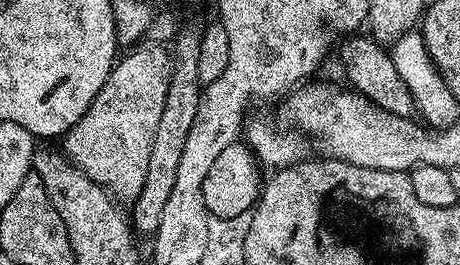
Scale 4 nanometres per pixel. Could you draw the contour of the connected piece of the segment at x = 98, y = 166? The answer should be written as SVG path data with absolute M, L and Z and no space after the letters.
M141 44L130 50L133 51L114 65L103 88L99 88L99 96L91 100L91 108L87 108L85 115L63 136L63 150L70 160L88 178L105 187L114 199L125 204L131 204L139 192L143 192L143 180L147 180L147 164L151 164L155 128L159 128L159 116L163 116L163 104L167 104L167 92L173 76L173 59L164 45Z

